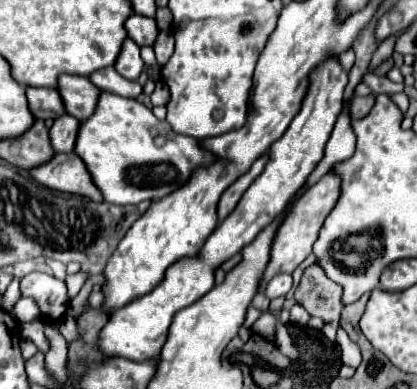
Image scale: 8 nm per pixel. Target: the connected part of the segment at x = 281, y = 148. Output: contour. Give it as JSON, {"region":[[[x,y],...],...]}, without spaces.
{"region":[[[328,59],[318,71],[314,71],[314,75],[310,75],[310,91],[302,103],[300,115],[292,119],[286,133],[270,147],[270,161],[266,163],[264,171],[246,189],[236,209],[212,231],[200,253],[194,257],[184,257],[172,267],[168,267],[166,279],[150,295],[144,295],[142,299],[136,299],[134,303],[110,313],[110,319],[98,333],[96,341],[98,351],[104,357],[124,357],[136,363],[148,359],[156,363],[160,361],[160,351],[166,343],[172,317],[180,309],[196,303],[214,287],[214,271],[224,261],[240,253],[246,245],[250,245],[258,237],[262,227],[266,229],[270,223],[276,221],[280,213],[286,211],[286,207],[296,197],[298,189],[306,183],[308,175],[322,161],[326,141],[330,139],[334,123],[342,111],[342,95],[346,83],[348,75],[340,67],[338,59]]]}

